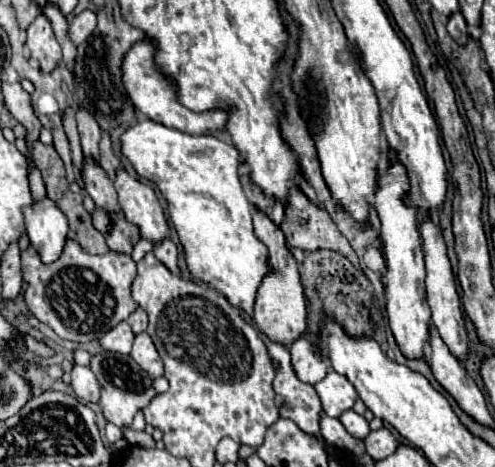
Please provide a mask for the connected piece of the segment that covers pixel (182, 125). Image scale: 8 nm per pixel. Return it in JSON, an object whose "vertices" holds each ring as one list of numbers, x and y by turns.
{"vertices":[[147,41,135,43,131,47,131,51,125,55,123,83,125,83,125,89,127,89,135,109,165,127,171,127,171,129,177,129,177,131,183,131,189,135,205,135,205,133,213,133,213,131,223,131,227,125,227,119,231,113,227,109,209,109,205,113,195,113,195,111,187,109,185,105,181,105,181,101,177,99,175,81,165,77,155,67,155,45,147,43]]}

